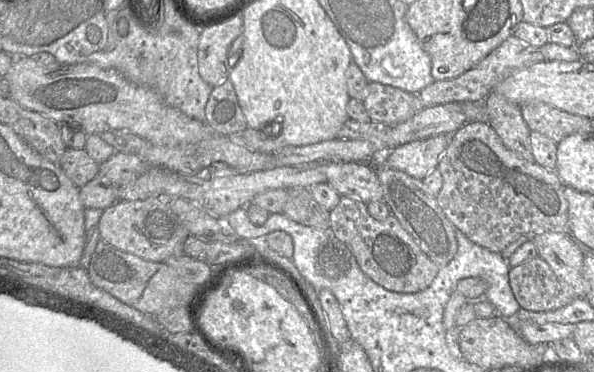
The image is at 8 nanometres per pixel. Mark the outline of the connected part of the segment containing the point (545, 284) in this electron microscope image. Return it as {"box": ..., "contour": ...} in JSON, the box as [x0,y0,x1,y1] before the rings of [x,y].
{"box":[509,256,575,312],"contour":[[[540,256],[509,268],[509,284],[519,307],[533,312],[562,308],[575,298]]]}

